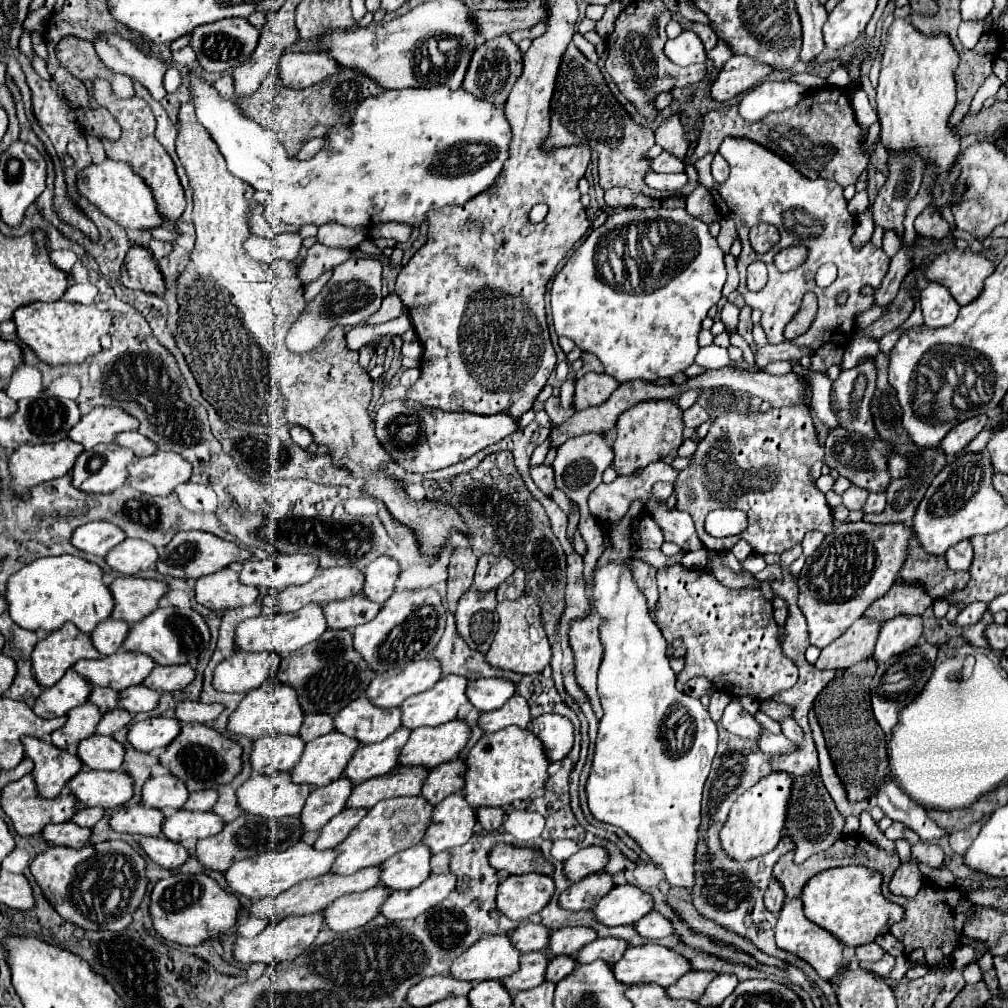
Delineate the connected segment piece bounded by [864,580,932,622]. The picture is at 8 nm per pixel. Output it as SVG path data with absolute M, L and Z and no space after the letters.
M896 580L894 586L880 596L870 608L866 608L866 616L876 618L880 622L890 620L898 614L924 614L924 610L932 604L926 588L922 584Z

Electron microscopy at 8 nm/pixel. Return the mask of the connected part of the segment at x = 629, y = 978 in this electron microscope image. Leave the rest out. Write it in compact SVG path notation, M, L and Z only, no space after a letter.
M660 944L630 946L624 958L614 964L614 974L626 984L654 982L664 988L676 984L676 980L690 970L690 960Z

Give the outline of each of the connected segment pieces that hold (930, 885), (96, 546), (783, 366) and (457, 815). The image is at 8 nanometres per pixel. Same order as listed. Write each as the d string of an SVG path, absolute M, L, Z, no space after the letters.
M926 878L922 888L914 898L906 896L890 896L896 904L904 904L906 916L890 928L890 932L904 944L904 956L912 964L924 964L930 970L950 970L952 954L958 946L962 946L962 928L968 918L974 914L972 904L966 900L964 892L958 886L942 888L932 878Z
M88 522L74 530L72 544L84 552L106 556L114 546L126 540L126 532L112 522Z
M788 361L771 362L761 369L769 374L784 375L792 372L792 364Z
M454 792L434 808L432 824L422 842L428 844L432 854L462 846L474 834L476 822L476 808L466 802L462 792Z

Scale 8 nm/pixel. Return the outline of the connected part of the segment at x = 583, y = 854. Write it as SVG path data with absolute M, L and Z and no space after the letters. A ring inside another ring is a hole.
M588 846L570 856L564 862L564 870L572 882L578 882L590 874L602 872L606 864L608 864L608 850L604 846Z

